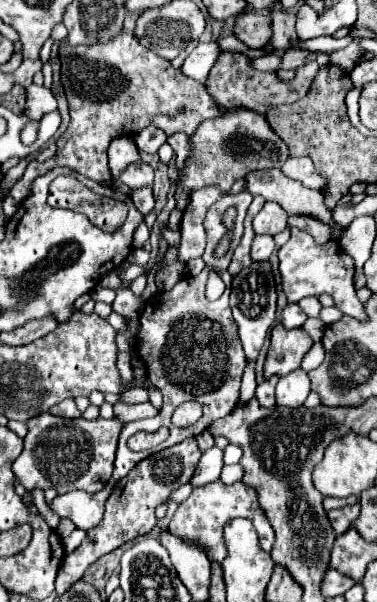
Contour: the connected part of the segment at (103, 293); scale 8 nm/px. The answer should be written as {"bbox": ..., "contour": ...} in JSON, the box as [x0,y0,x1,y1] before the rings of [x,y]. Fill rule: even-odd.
{"bbox":[90,284,116,304],"contour":[[[100,284],[94,286],[90,294],[92,294],[92,300],[96,300],[96,302],[100,300],[100,302],[108,302],[108,304],[112,302],[112,296],[116,296],[116,292],[112,288],[102,288]]]}

